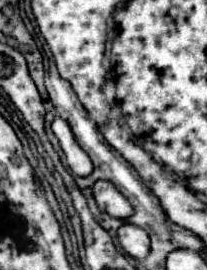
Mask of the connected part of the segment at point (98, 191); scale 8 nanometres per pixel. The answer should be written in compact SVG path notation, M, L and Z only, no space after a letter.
M97 180L95 186L93 186L93 196L97 200L97 206L109 216L113 218L121 218L121 220L127 220L135 210L131 206L131 202L107 180Z

